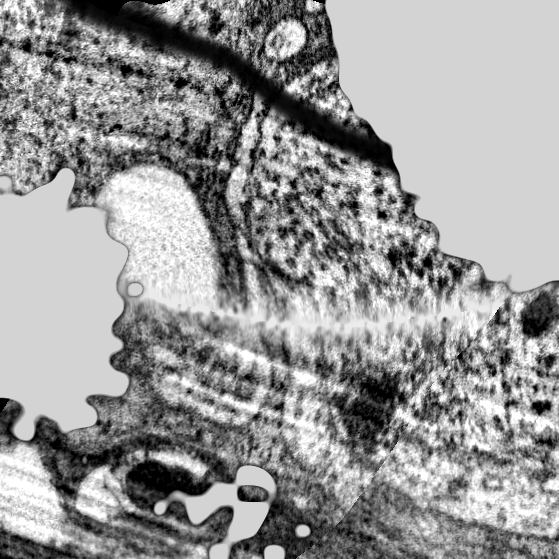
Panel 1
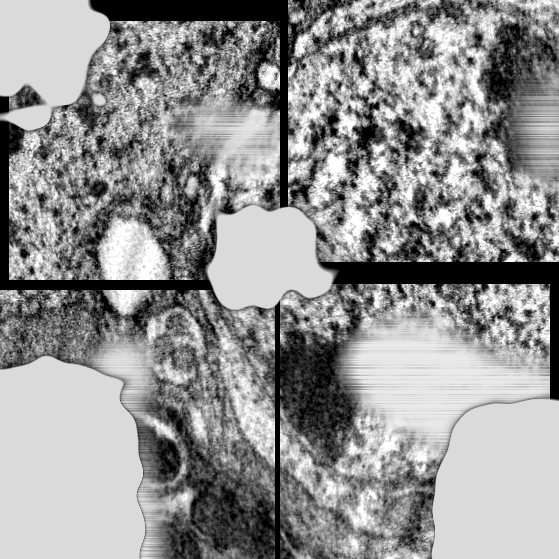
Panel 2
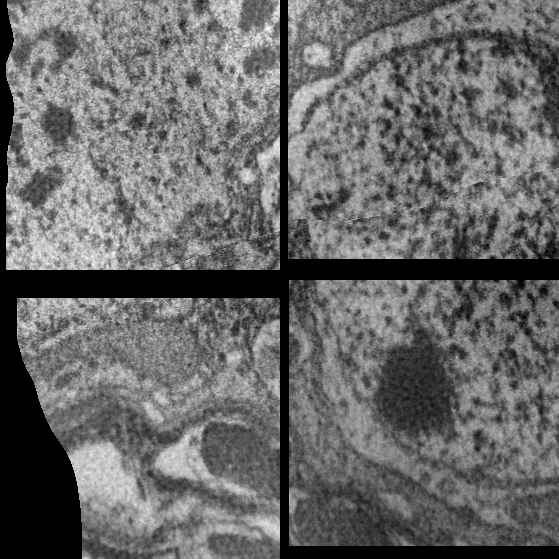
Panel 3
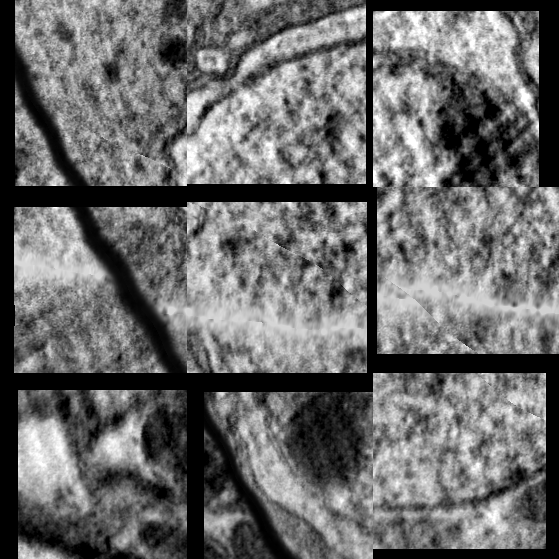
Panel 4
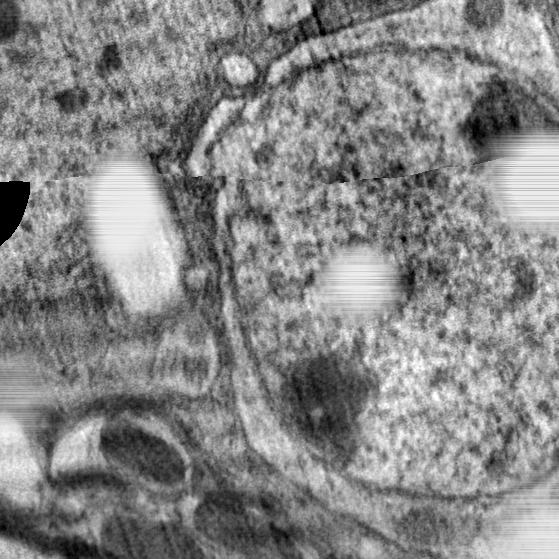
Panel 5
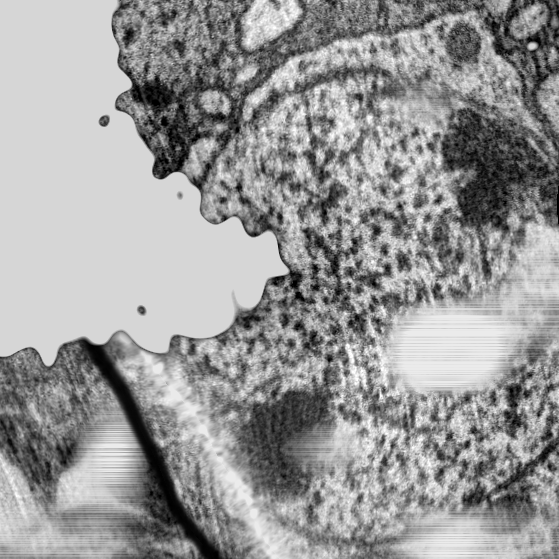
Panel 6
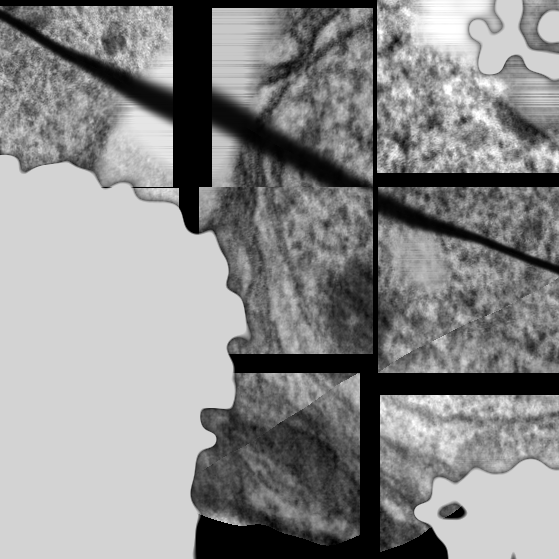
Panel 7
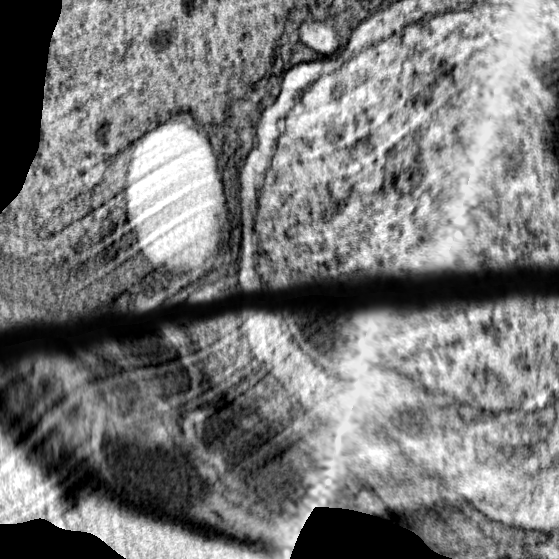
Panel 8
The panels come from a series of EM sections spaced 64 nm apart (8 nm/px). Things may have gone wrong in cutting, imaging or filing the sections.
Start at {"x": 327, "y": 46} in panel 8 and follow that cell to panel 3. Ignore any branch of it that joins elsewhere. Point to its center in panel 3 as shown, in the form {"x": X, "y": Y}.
{"x": 315, "y": 54}

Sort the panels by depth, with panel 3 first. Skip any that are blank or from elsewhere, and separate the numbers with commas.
3, 4, 6, 2, 5, 7, 8, 1

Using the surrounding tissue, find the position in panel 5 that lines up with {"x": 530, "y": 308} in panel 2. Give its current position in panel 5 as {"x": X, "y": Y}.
{"x": 548, "y": 318}

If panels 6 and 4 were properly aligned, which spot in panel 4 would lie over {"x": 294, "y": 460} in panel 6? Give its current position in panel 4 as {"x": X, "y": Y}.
{"x": 339, "y": 454}

